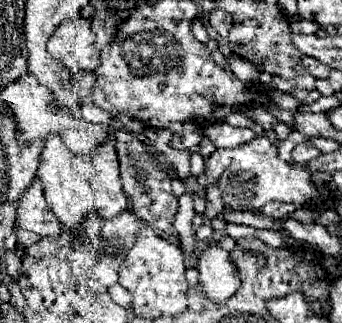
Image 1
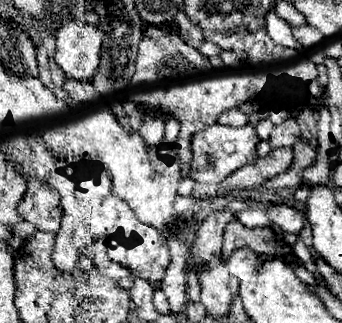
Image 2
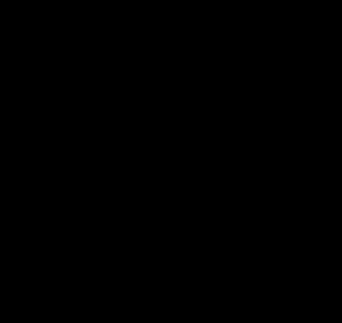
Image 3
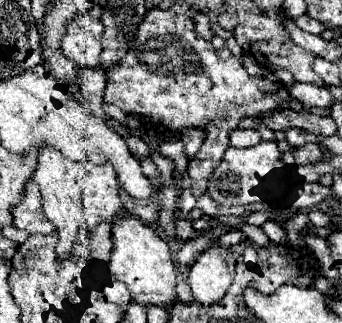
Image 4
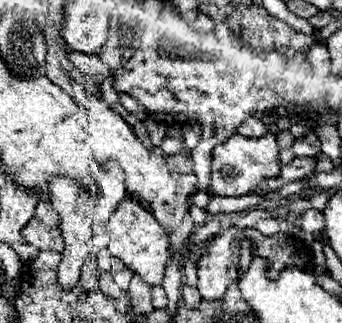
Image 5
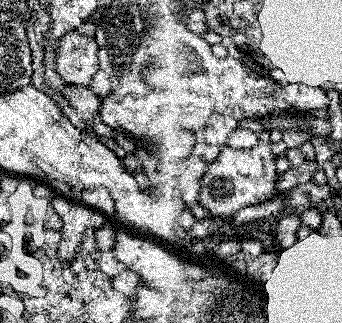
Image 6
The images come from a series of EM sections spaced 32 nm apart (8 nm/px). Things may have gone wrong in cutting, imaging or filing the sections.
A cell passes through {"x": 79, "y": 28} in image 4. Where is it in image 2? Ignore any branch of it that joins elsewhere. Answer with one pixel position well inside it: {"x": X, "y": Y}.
{"x": 78, "y": 46}

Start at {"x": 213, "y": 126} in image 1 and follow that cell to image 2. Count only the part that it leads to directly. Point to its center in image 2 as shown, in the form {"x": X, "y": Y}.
{"x": 232, "y": 118}

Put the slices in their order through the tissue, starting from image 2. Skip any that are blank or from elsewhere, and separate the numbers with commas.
2, 5, 6, 4, 1

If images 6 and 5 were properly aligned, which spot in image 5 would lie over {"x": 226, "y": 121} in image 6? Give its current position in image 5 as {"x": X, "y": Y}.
{"x": 234, "y": 109}

